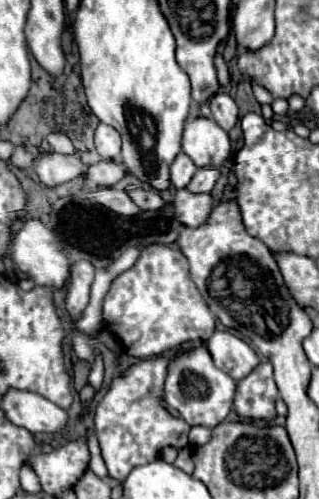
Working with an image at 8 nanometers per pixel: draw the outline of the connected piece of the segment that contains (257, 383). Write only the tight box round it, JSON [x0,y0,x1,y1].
[234,361,278,421]

